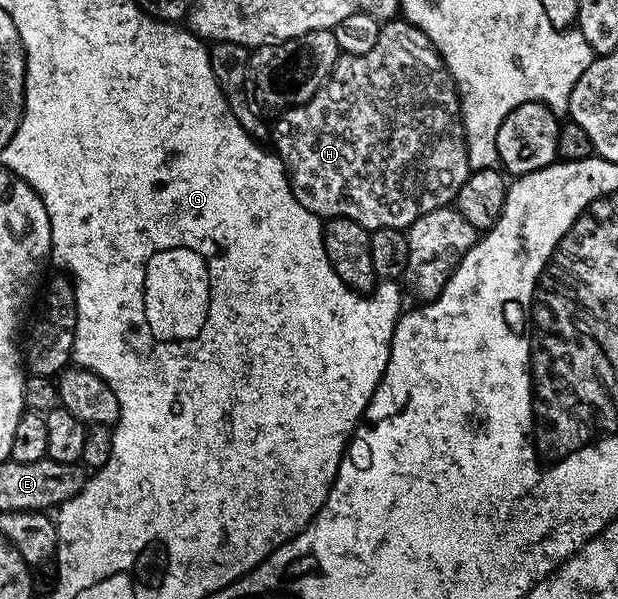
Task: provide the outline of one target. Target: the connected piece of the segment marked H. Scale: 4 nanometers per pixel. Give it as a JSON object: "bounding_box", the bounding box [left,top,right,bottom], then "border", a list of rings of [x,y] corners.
{"bounding_box":[271,18,508,232],"border":[[[404,18],[386,20],[379,30],[379,42],[367,54],[358,56],[338,55],[335,66],[331,70],[328,80],[306,104],[297,104],[293,108],[284,109],[277,121],[271,124],[271,144],[276,155],[281,157],[285,166],[288,183],[293,189],[293,197],[299,201],[308,212],[314,212],[318,218],[332,218],[342,216],[359,222],[359,226],[370,230],[375,228],[408,229],[423,214],[431,210],[450,207],[457,196],[455,206],[467,218],[467,222],[479,232],[486,232],[496,222],[502,212],[503,202],[508,192],[506,177],[493,166],[483,166],[481,170],[469,177],[471,162],[467,158],[467,130],[461,121],[461,97],[457,95],[457,85],[453,83],[453,75],[445,69],[441,55],[433,49],[431,41],[420,30]]]}

